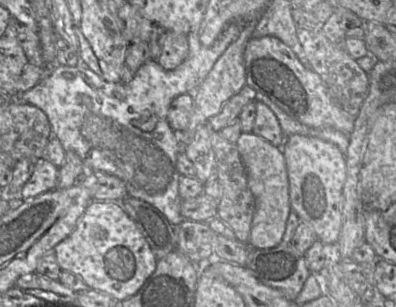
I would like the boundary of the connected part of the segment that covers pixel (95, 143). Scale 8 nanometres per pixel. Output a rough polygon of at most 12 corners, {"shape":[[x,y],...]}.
{"shape":[[244,26],[197,31],[175,70],[127,83],[57,66],[17,99],[65,152],[129,197],[184,218],[171,102],[194,93]]}

